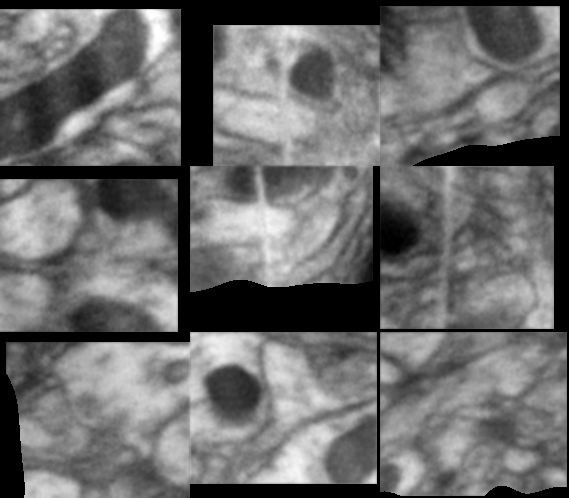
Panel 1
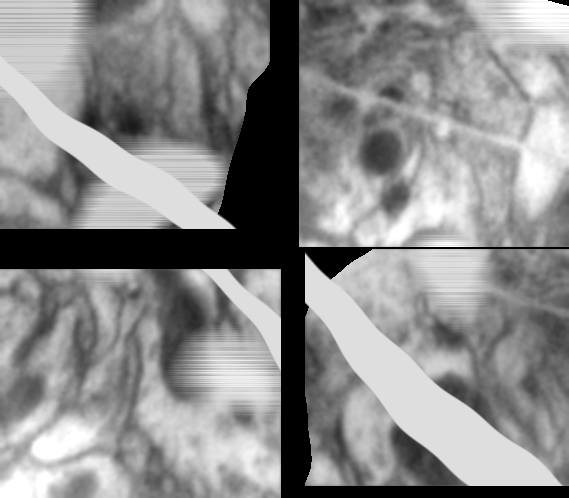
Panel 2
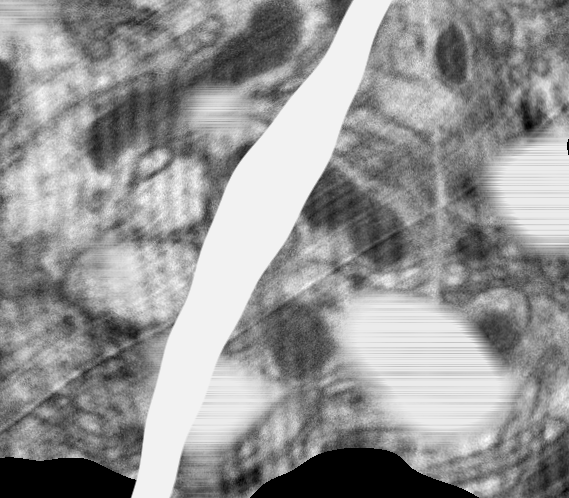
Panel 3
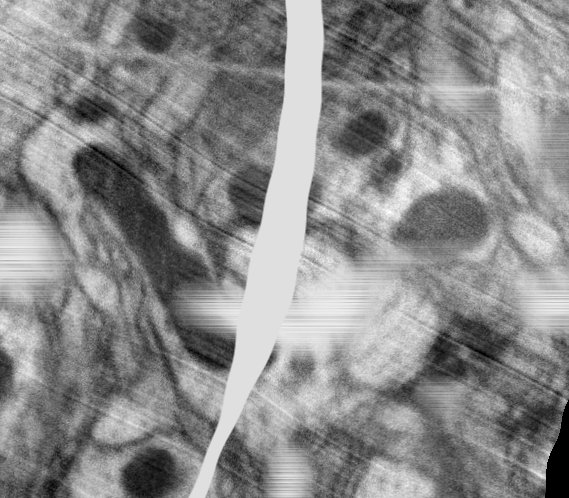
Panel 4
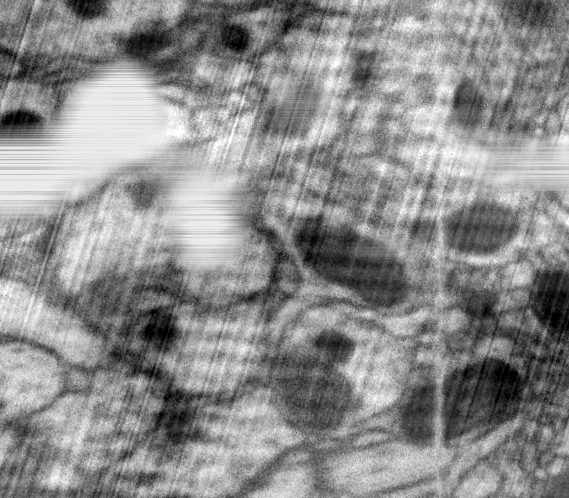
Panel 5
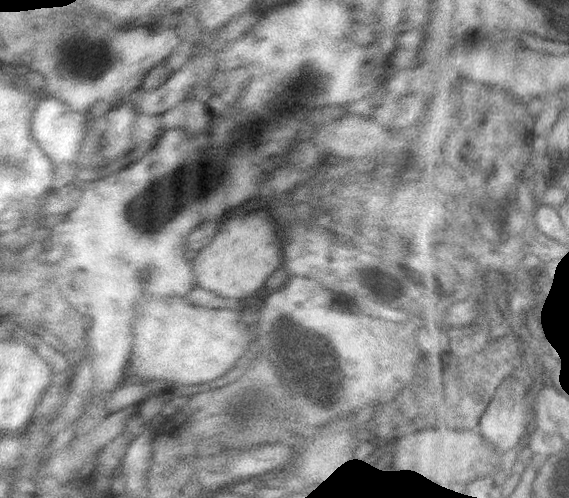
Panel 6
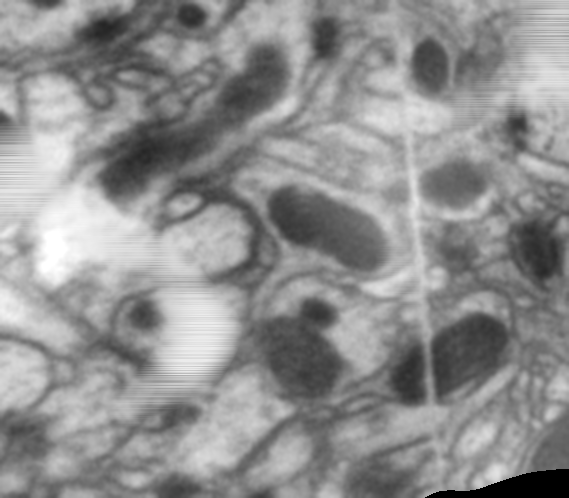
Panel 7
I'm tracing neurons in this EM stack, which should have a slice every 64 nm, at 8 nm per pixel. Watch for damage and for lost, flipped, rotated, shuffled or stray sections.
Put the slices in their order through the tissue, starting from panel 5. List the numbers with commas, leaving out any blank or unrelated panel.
5, 7, 3, 1, 4, 2, 6

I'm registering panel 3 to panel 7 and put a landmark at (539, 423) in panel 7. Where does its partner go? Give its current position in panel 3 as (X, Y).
(539, 444)

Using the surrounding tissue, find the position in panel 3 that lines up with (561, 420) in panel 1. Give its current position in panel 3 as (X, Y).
(117, 426)

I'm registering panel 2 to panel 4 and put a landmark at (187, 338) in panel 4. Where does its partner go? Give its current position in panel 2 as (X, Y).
(167, 364)

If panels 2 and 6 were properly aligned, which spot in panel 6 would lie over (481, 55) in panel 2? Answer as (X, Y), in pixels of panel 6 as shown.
(498, 369)

